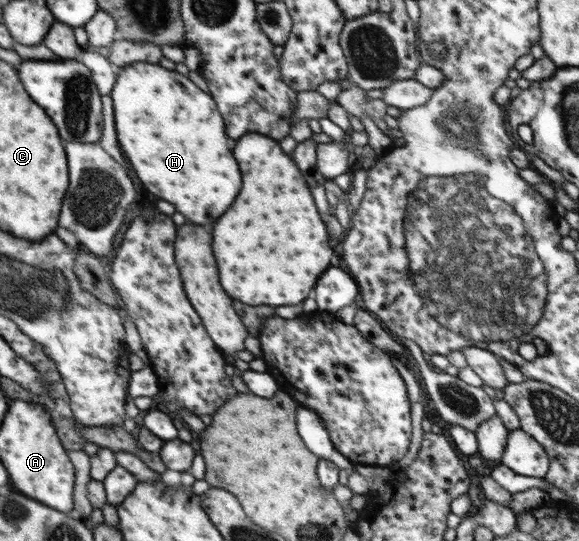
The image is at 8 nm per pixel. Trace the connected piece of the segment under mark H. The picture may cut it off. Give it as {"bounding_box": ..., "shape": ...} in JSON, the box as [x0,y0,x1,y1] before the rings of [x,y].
{"bounding_box":[110,62,242,224],"shape":[[[136,62],[116,70],[118,80],[110,94],[114,100],[116,132],[122,152],[132,164],[136,176],[154,196],[160,196],[162,200],[174,204],[176,210],[190,222],[214,224],[218,220],[218,214],[222,216],[228,210],[242,188],[242,174],[232,156],[232,150],[228,148],[224,122],[216,108],[216,102],[186,76],[166,70],[160,64],[154,66],[152,63]]]}

